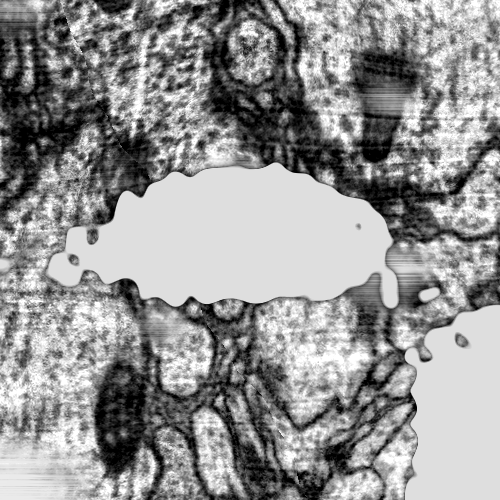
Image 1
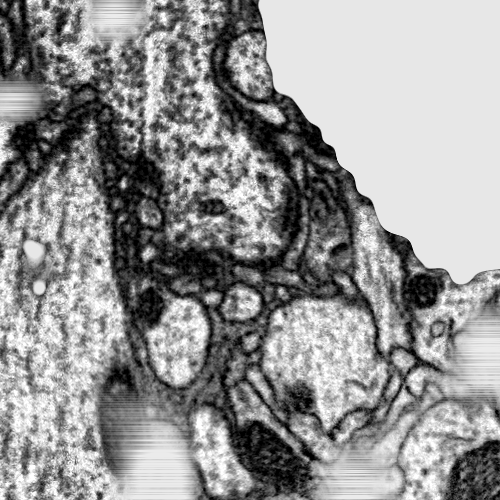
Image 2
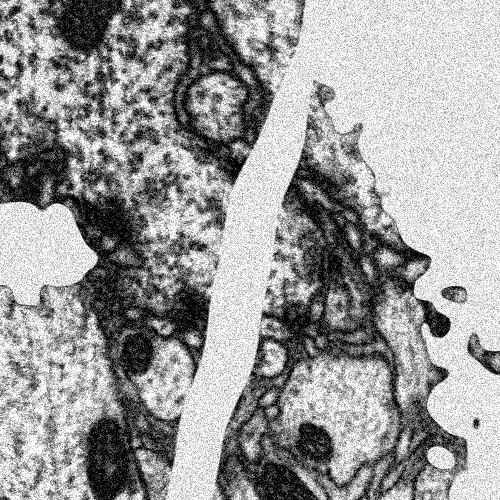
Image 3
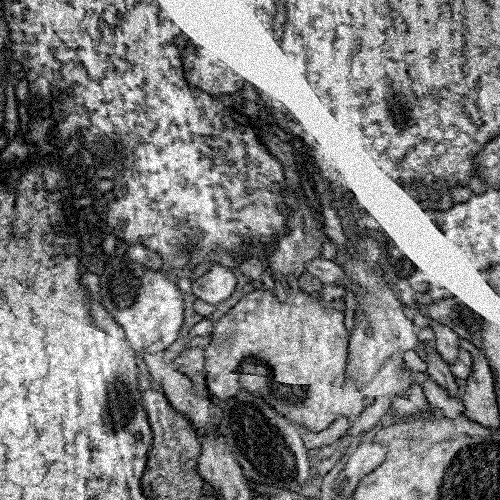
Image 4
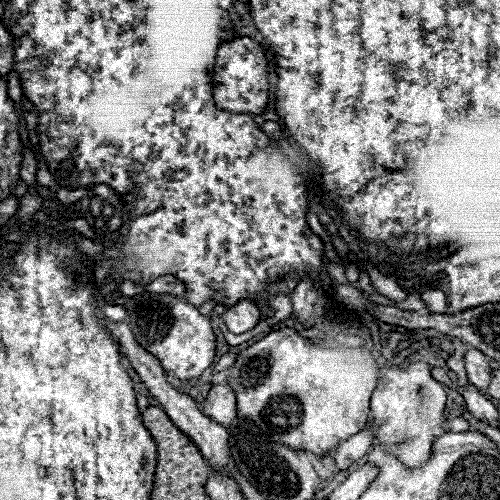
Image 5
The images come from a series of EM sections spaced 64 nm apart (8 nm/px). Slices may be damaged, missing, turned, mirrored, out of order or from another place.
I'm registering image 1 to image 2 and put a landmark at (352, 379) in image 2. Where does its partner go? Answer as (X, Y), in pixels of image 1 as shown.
(325, 381)

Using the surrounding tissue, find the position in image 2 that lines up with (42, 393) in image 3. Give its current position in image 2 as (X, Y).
(50, 351)

